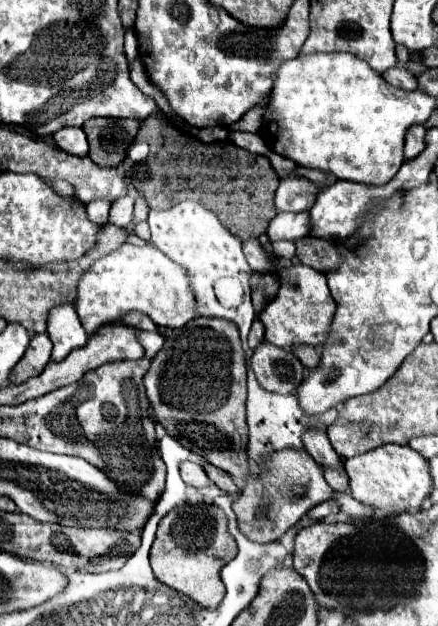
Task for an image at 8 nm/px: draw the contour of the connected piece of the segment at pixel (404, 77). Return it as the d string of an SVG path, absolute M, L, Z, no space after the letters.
M391 67L389 71L383 73L383 79L387 83L391 83L393 87L401 87L405 91L417 89L417 77L413 73L409 73L405 67Z

